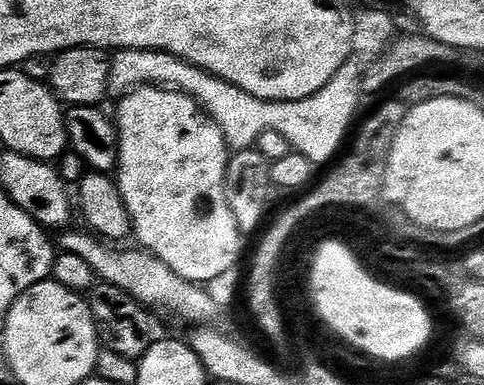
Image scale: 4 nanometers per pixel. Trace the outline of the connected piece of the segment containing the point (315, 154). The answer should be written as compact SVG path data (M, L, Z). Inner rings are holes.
M115 51L110 60L109 88L114 94L116 91L116 96L122 97L136 87L152 85L181 91L190 95L211 116L227 139L228 148L254 148L264 133L275 131L285 137L298 154L309 157L309 161L316 165L330 164L340 154L339 146L347 130L349 135L356 122L355 110L359 107L363 89L363 74L356 74L356 68L346 63L337 69L337 73L333 73L333 81L329 81L325 89L313 93L313 97L288 103L271 103L268 99L253 97L224 79L218 79L164 51Z

